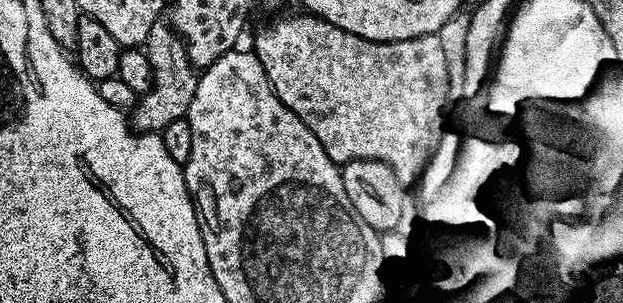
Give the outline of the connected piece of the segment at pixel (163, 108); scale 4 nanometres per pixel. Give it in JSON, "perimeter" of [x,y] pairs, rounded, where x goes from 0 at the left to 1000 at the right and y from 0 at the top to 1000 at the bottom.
{"perimeter":[[[255,69],[244,83],[231,165],[244,215],[247,277],[234,314],[217,337],[207,370],[205,403],[217,436],[257,439],[265,419],[276,413],[276,399],[297,393],[302,347],[308,347],[308,320],[315,320],[319,238],[305,208],[297,142],[271,73]]]}

